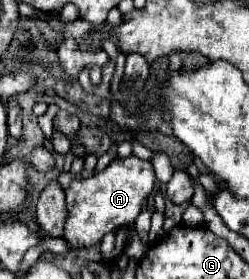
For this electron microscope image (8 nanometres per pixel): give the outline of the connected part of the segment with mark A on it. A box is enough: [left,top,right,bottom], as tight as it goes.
[63,156,155,248]

